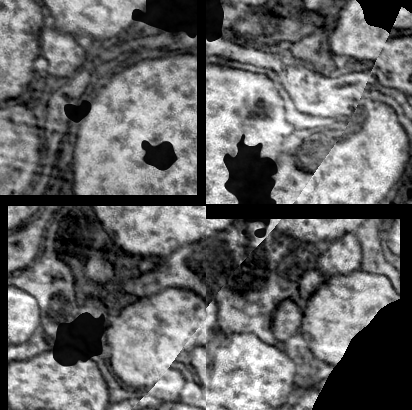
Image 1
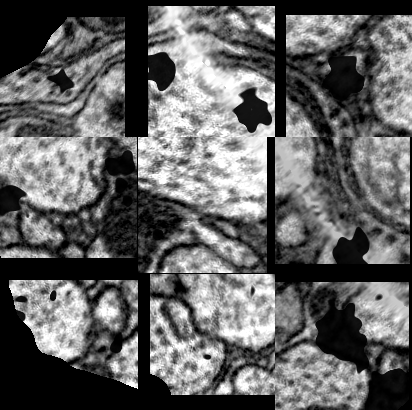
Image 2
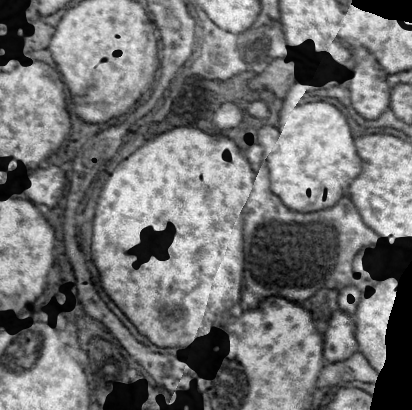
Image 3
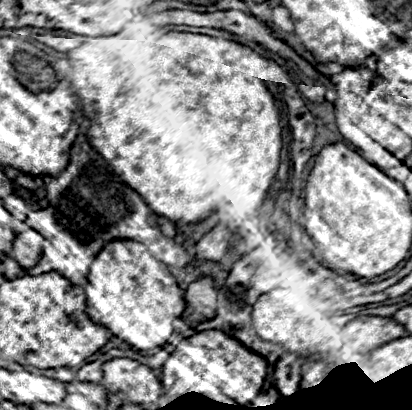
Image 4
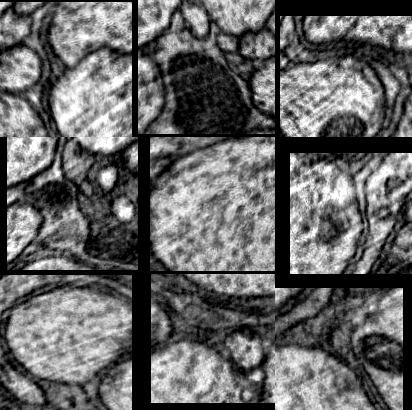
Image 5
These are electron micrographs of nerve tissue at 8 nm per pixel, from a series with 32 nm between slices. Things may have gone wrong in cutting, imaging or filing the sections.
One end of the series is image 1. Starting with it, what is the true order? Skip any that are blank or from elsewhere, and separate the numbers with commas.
1, 4, 2, 3, 5

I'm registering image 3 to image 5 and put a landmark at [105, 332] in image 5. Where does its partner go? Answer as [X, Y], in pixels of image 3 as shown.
[99, 81]

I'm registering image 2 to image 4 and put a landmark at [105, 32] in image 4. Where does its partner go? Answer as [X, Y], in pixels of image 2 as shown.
[67, 97]

